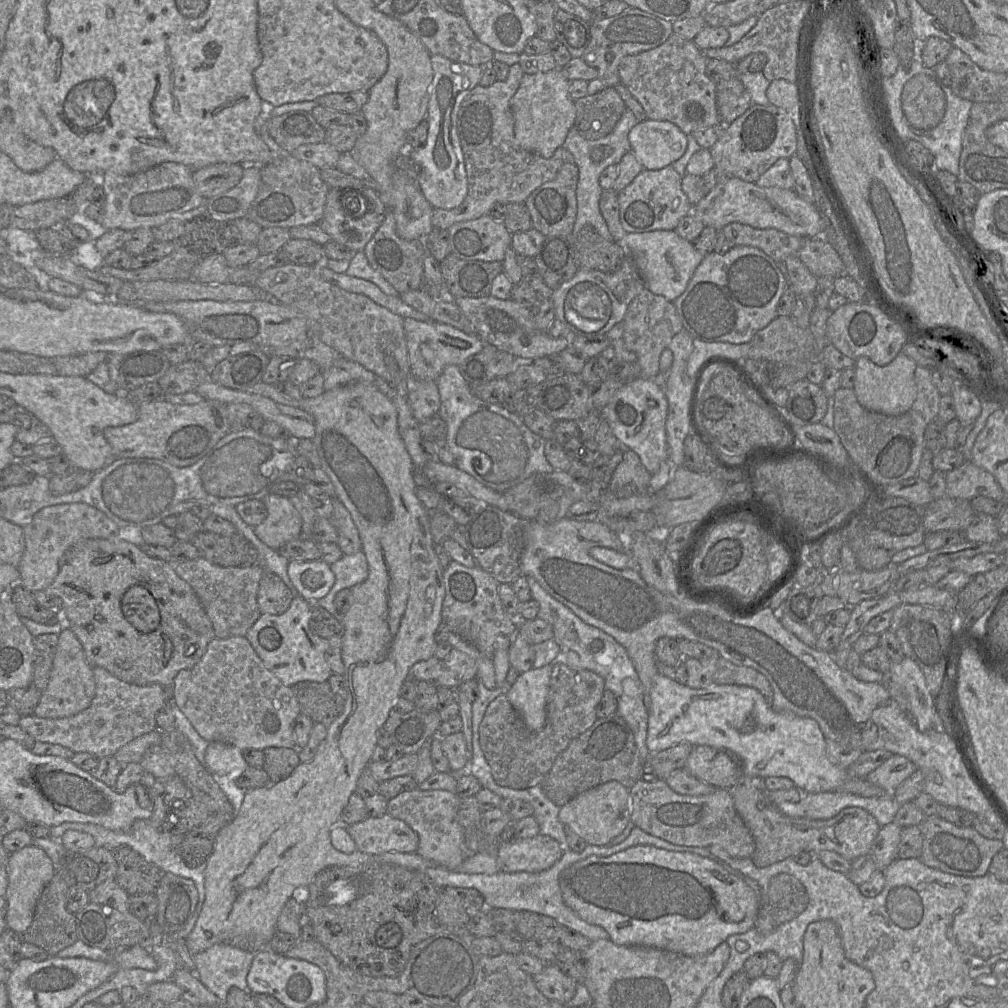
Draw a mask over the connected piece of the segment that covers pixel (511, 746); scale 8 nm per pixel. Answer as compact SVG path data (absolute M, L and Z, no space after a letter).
M562 661L552 664L547 701L547 721L539 732L531 731L506 694L487 707L479 726L479 742L495 782L512 789L540 785L556 757L596 721L596 707L605 691L602 677L586 668L571 669Z

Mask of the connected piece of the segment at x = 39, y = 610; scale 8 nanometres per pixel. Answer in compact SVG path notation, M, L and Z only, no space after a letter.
M21 583L10 587L9 598L20 617L28 618L36 623L53 626L58 623L57 611L41 606L34 598L33 593Z

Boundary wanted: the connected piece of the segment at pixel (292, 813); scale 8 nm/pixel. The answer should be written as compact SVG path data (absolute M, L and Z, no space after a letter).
M262 381L246 392L302 409L314 417L316 432L313 443L321 468L335 487L336 499L349 511L358 529L362 551L368 562L368 578L351 588L350 607L342 619L342 660L347 682L344 710L328 727L326 738L309 763L300 762L283 781L246 791L238 811L218 832L206 862L202 910L194 929L186 938L192 955L214 944L229 944L253 953L268 948L286 902L292 897L302 897L315 875L327 866L358 866L370 861L392 863L419 871L439 866L417 853L371 855L356 849L346 854L335 849L330 840L332 828L341 824L341 814L350 796L356 792L360 775L372 762L377 732L400 698L400 690L409 678L410 669L417 662L434 656L438 646L434 634L442 623L444 569L435 551L431 518L416 496L416 467L399 434L397 408L375 385L367 382L350 383L324 391L317 397L300 400L292 400L292 397L277 390L275 385Z

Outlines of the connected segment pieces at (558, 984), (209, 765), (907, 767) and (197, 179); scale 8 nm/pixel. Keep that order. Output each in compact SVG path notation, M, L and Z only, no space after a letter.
M546 964L544 969L532 978L537 989L550 1001L558 1001L567 1005L575 994L577 981L564 974L556 964Z
M210 742L205 751L205 767L215 776L234 775L248 766L241 750L229 744Z
M892 755L871 772L866 779L886 791L895 791L916 770L916 765L908 758L901 755Z
M217 163L194 170L192 178L195 189L204 199L224 193L240 182L245 166Z

